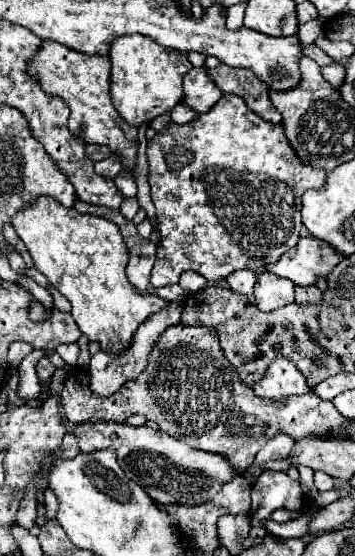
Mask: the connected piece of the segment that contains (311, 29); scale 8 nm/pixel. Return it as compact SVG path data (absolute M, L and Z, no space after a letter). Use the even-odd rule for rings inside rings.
M320 18L310 20L310 22L306 22L306 24L300 24L300 30L298 30L302 44L314 42L314 40L320 36L320 32L322 32L322 20L320 20Z

